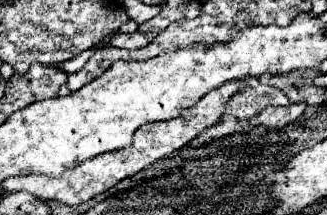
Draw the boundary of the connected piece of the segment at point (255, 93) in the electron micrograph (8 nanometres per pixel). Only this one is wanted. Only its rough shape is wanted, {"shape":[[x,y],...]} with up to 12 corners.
{"shape":[[259,78],[231,98],[227,114],[253,118],[269,106],[289,106],[291,100]]}

